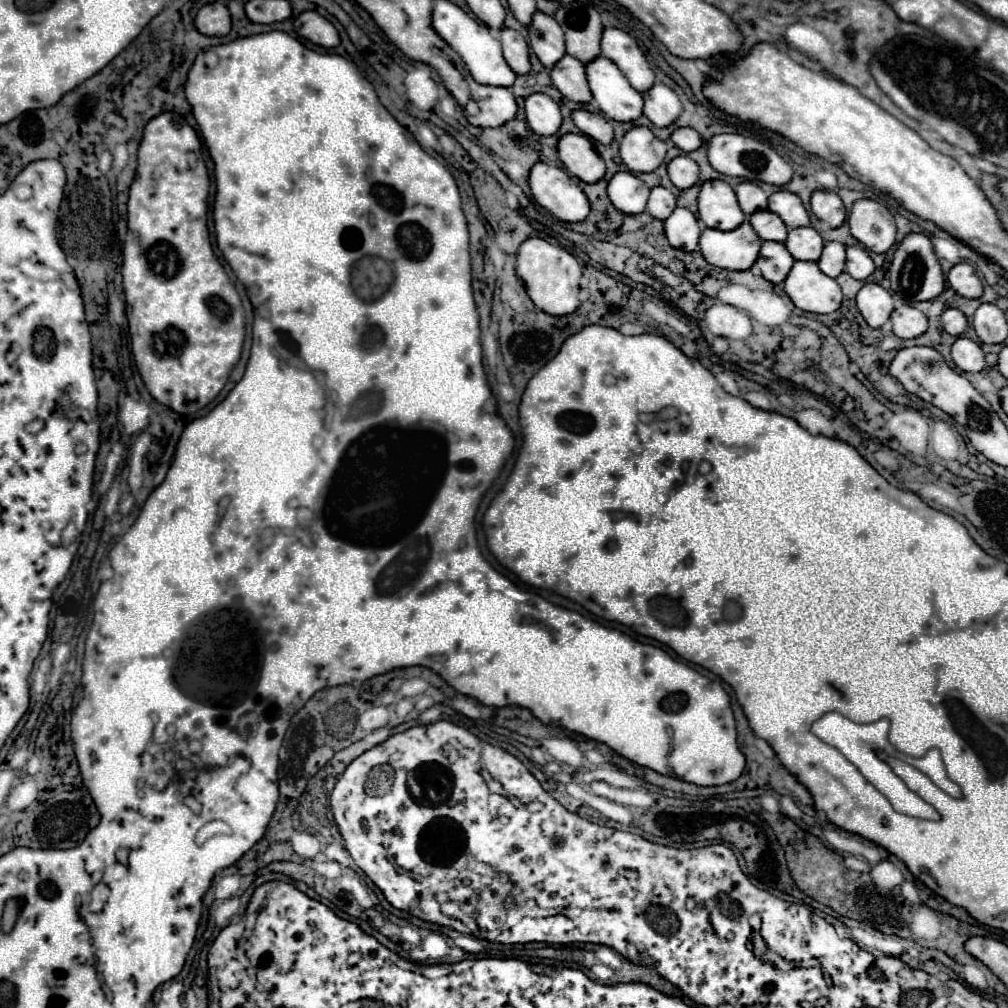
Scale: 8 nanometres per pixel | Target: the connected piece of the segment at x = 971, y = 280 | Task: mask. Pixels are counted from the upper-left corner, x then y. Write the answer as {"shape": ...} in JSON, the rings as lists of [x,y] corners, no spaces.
{"shape":[[[957,263],[949,275],[947,275],[947,281],[949,285],[963,297],[969,297],[969,299],[977,299],[981,297],[983,293],[983,285],[981,285],[981,279],[977,277],[975,269],[969,265],[969,263]]]}

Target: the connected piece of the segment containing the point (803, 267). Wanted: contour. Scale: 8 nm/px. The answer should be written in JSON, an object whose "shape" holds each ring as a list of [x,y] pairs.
{"shape":[[[795,261],[783,281],[783,291],[795,307],[811,313],[833,313],[843,301],[837,281],[821,273],[815,261]]]}

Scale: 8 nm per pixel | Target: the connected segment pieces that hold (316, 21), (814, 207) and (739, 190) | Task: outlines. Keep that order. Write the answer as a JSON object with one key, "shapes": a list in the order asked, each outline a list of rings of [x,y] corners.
{"shapes":[[[[305,11],[305,13],[297,15],[293,19],[293,25],[295,25],[295,31],[299,37],[309,39],[315,45],[321,45],[325,49],[339,45],[337,29],[325,17],[321,17],[317,11]]],[[[813,191],[811,195],[811,211],[817,219],[825,221],[829,227],[839,227],[845,221],[845,207],[837,193],[833,191]]],[[[743,181],[735,187],[735,195],[737,201],[745,213],[745,217],[749,219],[749,213],[755,213],[757,209],[765,209],[767,207],[767,195],[765,191],[753,183],[753,181]]]]}

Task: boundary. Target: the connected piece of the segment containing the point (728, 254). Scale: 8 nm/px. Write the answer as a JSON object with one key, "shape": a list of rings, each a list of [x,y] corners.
{"shape":[[[745,221],[733,231],[703,229],[699,237],[699,251],[705,261],[715,267],[745,271],[755,263],[761,243],[763,241],[757,233],[753,233],[749,221]]]}

